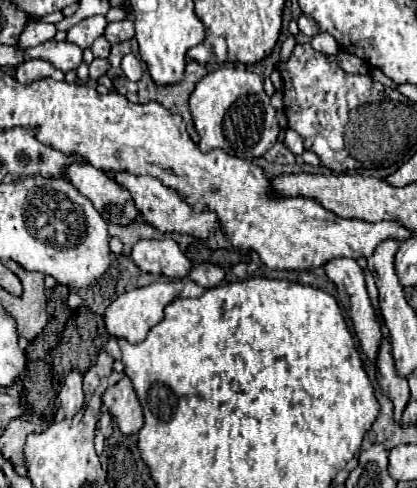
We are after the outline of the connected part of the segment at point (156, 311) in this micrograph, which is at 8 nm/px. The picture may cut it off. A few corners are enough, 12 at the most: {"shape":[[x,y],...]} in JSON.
{"shape":[[193,280],[135,288],[105,310],[111,336],[131,344],[163,320],[177,296],[205,292]]}

